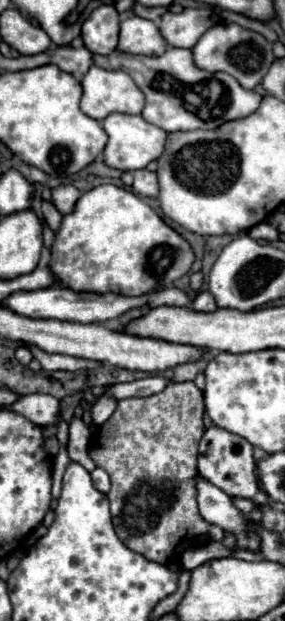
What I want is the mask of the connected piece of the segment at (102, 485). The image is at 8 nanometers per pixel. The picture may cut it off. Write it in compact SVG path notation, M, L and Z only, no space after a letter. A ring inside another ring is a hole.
M96 468L92 472L92 482L94 482L96 490L100 490L100 492L108 492L110 490L110 478L102 468Z

